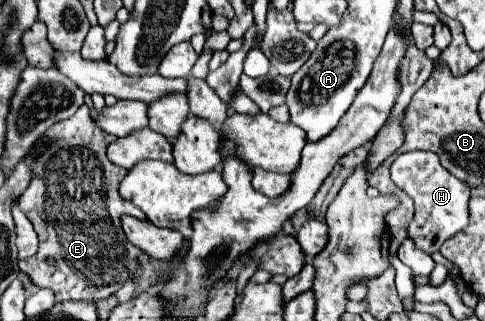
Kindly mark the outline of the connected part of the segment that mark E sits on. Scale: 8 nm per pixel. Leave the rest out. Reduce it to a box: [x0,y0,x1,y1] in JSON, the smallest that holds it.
[19,104,145,302]

